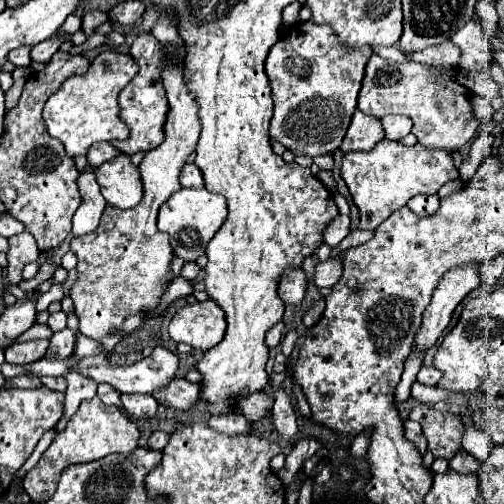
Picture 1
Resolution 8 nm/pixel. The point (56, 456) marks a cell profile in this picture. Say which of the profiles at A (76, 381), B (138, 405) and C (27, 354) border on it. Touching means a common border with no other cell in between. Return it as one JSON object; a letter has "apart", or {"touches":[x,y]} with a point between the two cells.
{"A":{"touches":[75,413]},"B":{"touches":[127,414]},"C":"apart"}

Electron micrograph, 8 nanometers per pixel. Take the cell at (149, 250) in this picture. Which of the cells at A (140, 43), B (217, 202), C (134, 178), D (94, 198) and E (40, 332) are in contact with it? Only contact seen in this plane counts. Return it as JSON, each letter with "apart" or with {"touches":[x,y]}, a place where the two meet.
{"A":{"touches":[168,108]},"B":{"touches":[158,227]},"C":{"touches":[140,199]},"D":{"touches":[97,226]},"E":"apart"}

